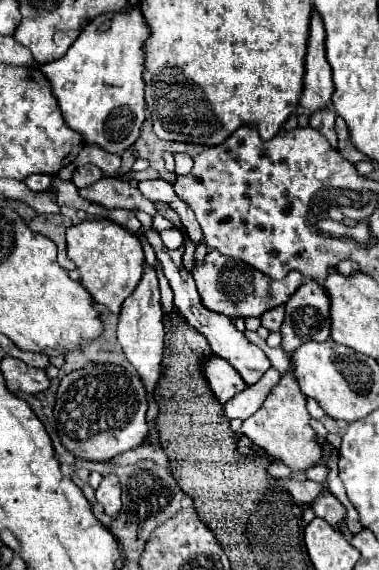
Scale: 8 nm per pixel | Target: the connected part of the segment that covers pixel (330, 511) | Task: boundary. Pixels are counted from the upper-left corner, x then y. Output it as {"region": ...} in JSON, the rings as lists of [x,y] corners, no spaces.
{"region":[[[324,487],[322,493],[320,493],[310,505],[306,505],[306,507],[310,507],[316,517],[324,519],[324,521],[326,521],[328,525],[332,525],[336,531],[340,531],[340,523],[346,519],[346,509],[344,509],[344,505],[342,505],[326,487]]]}

